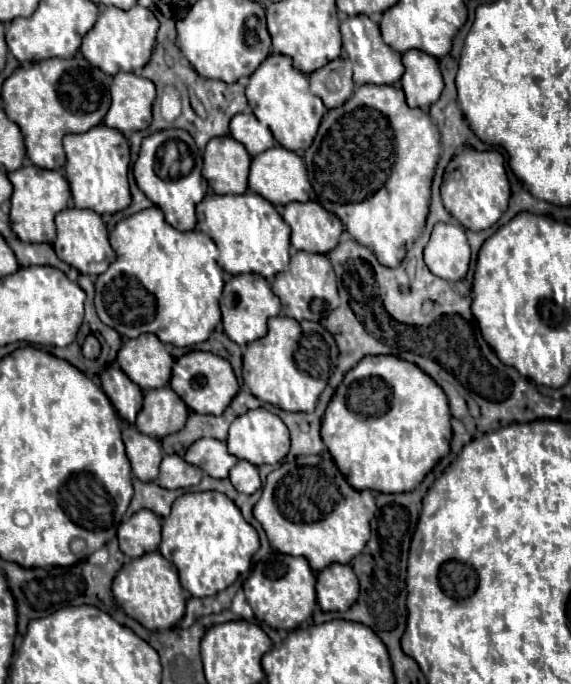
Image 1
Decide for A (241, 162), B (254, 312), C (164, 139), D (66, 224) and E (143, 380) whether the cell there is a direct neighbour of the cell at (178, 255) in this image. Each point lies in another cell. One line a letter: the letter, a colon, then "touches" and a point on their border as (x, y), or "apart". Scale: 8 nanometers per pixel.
A: apart
B: touches (219, 299)
C: touches (169, 222)
D: touches (113, 251)
E: touches (148, 332)

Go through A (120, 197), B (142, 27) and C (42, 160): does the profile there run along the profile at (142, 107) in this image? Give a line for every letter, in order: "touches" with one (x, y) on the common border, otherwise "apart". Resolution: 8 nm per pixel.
A: touches (115, 128)
B: touches (126, 71)
C: touches (110, 99)

